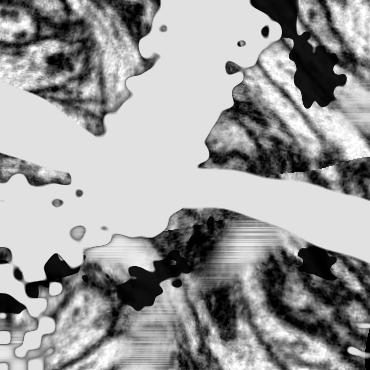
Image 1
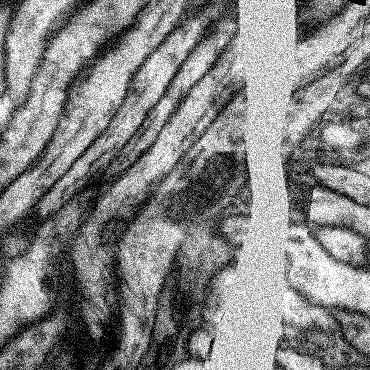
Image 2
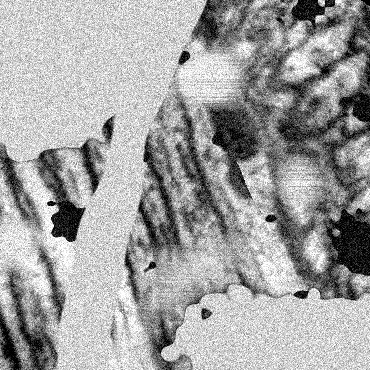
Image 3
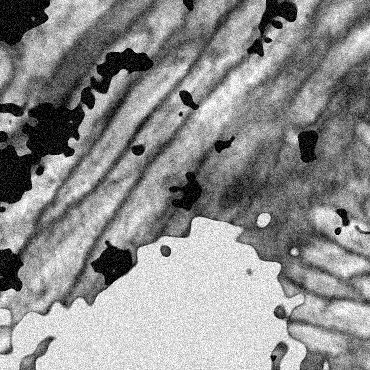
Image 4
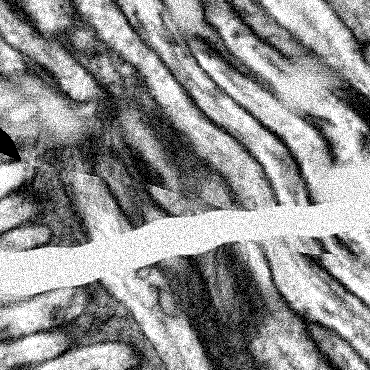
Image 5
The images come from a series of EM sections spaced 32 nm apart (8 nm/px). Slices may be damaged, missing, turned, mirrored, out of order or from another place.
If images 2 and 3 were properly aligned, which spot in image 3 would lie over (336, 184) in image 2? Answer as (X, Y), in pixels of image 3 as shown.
(295, 81)

